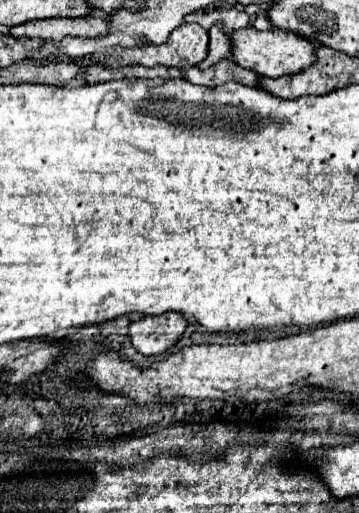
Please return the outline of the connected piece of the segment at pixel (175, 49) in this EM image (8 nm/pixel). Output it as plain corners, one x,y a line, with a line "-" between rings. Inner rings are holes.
183,23
179,25
171,37
167,39
167,43
159,45
159,47
135,47
135,49
127,49
123,51
123,47
115,47
115,51
107,51
105,55
101,55
101,65
103,67
111,67
111,69
119,69
119,67
129,67
129,65
145,65
145,67
155,67
155,65
165,65
165,67
191,67
201,63
209,49
209,35
207,31
197,25
197,23

